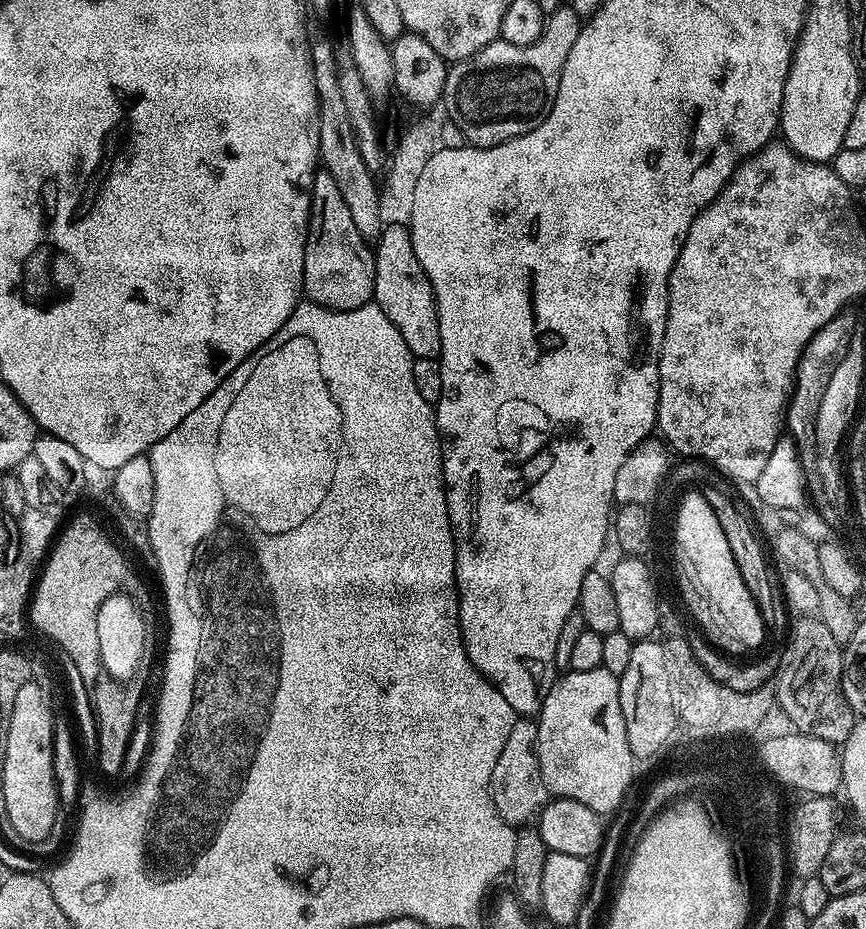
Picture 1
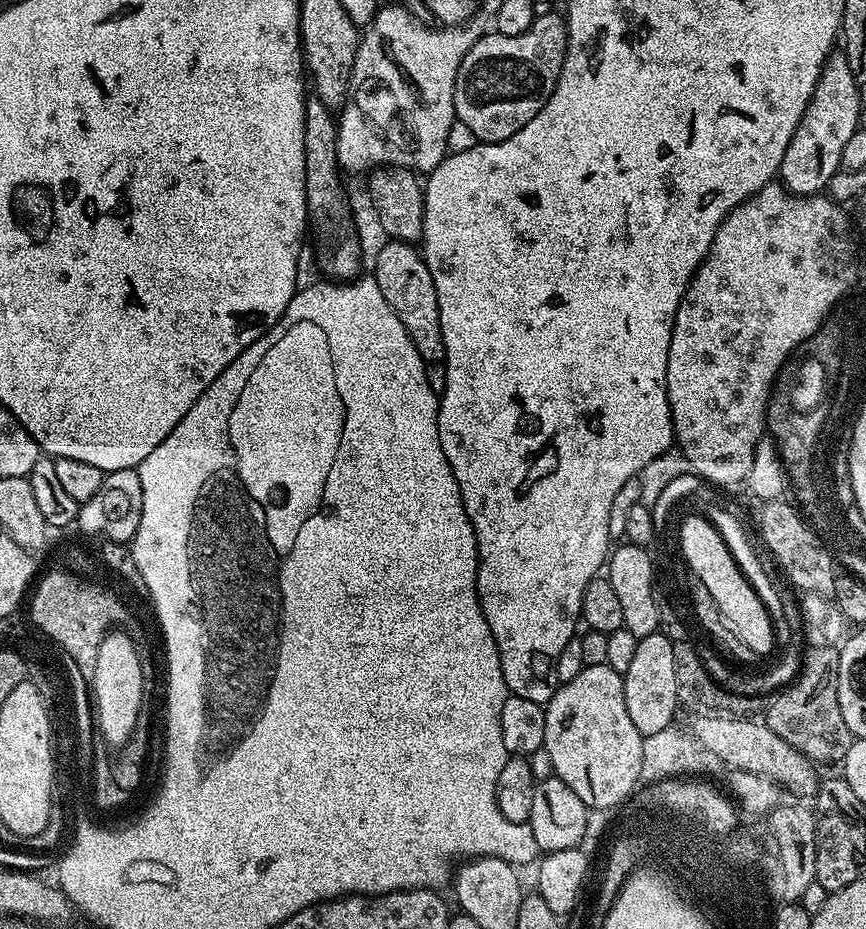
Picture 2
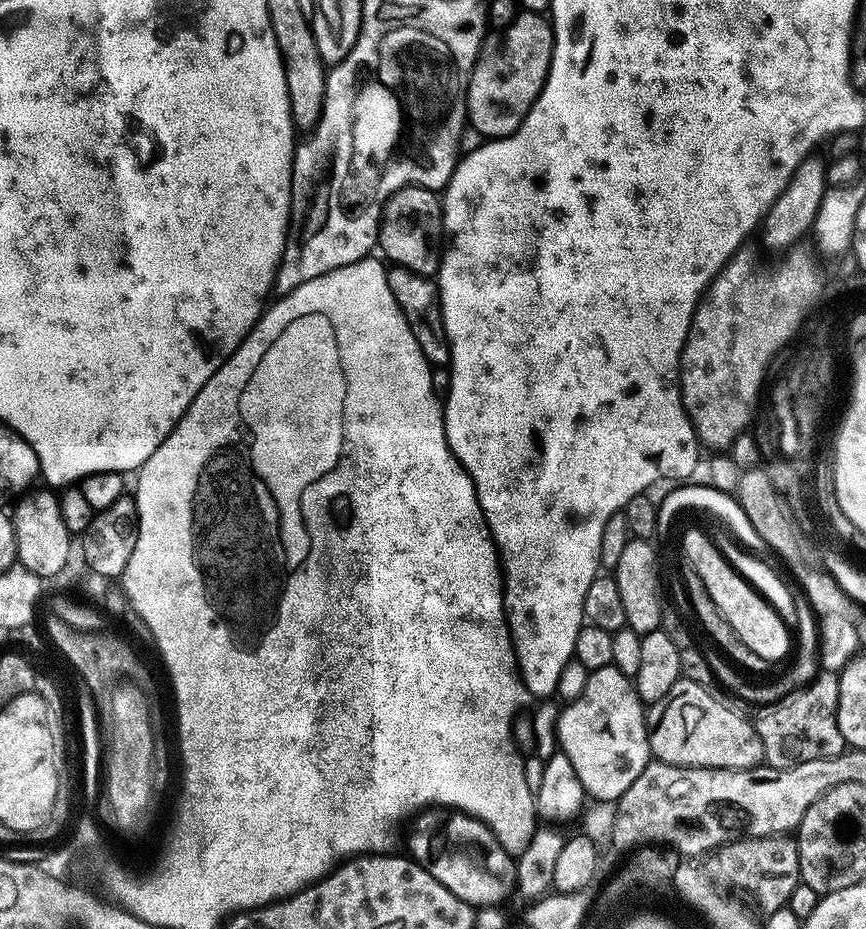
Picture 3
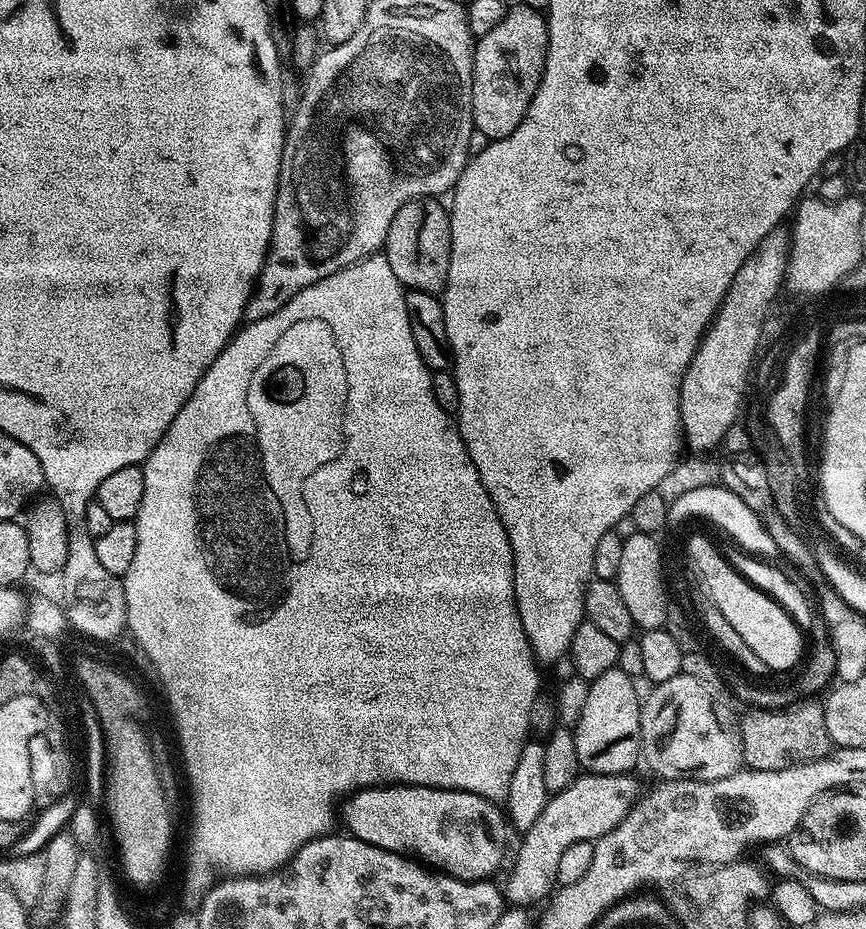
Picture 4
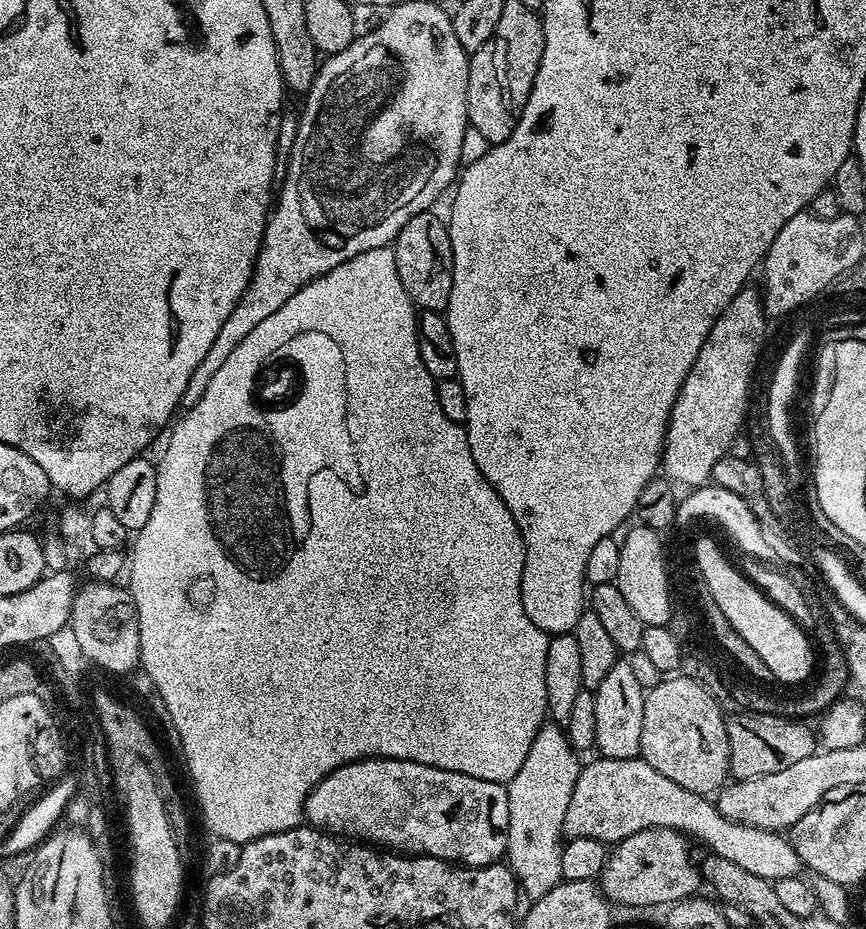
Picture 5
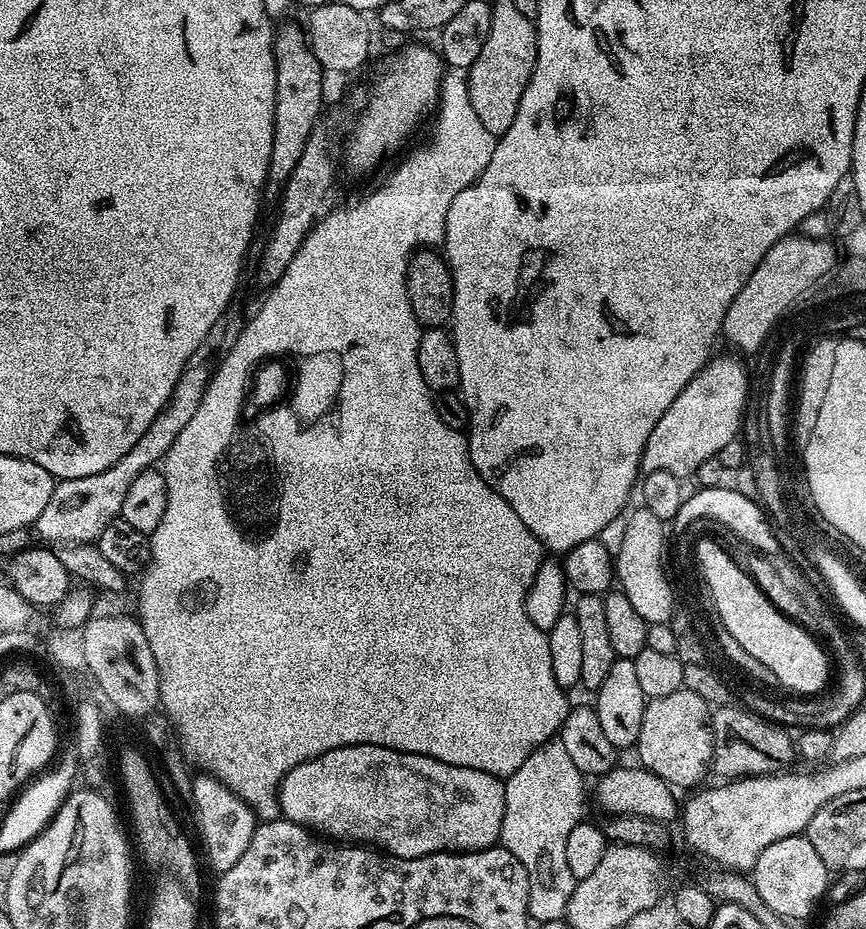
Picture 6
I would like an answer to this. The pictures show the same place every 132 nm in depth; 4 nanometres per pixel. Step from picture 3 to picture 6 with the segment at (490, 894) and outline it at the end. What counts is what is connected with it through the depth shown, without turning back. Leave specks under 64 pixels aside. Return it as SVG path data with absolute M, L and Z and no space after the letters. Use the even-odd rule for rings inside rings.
M359 744L358 746L335 748L318 758L294 766L294 770L290 770L284 775L284 781L280 783L278 799L283 819L292 820L295 824L300 824L303 828L307 828L321 837L331 838L336 842L355 842L360 846L371 846L373 849L383 850L387 855L409 860L429 856L435 852L480 852L484 848L493 847L499 841L502 830L504 785L505 781L501 777L486 774L482 770L470 770L466 766L450 766L446 762L438 762L434 758L422 754L410 754L382 746Z

